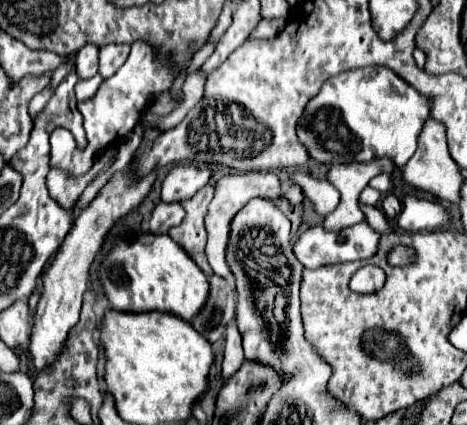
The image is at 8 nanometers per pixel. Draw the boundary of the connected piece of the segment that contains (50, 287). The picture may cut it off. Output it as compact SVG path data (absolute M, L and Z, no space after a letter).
M126 170L116 172L114 178L98 192L98 196L78 216L78 220L74 222L66 240L58 248L54 262L42 274L42 294L40 294L36 316L32 320L32 334L30 334L30 346L28 346L36 372L46 370L54 360L58 360L58 356L56 356L58 350L62 350L66 336L78 324L82 296L84 296L86 284L88 284L88 268L90 268L96 252L100 250L112 224L120 216L126 216L130 210L134 210L144 200L144 196L150 192L154 178L156 178L156 174L150 174L138 182L130 182L130 180L126 180Z

